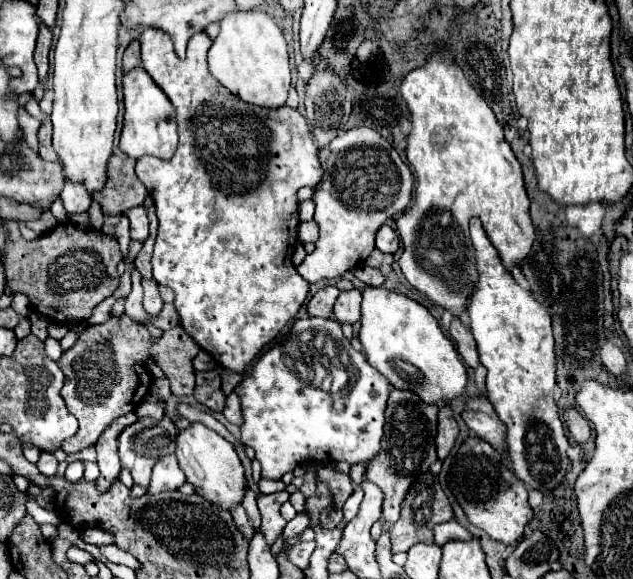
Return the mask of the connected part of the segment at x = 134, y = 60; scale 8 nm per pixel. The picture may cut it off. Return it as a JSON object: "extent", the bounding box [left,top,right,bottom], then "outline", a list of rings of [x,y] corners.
{"extent":[123,42,141,72],"outline":[[[131,42],[123,54],[123,72],[129,72],[133,68],[141,66],[141,54],[139,54],[139,42]]]}

